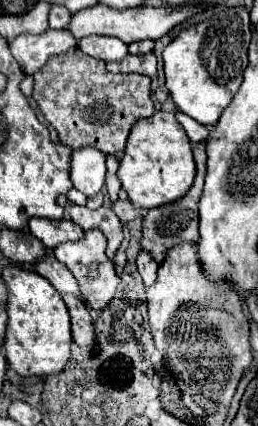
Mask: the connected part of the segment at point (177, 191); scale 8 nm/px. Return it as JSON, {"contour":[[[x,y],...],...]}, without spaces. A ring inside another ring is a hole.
{"contour":[[[158,110],[154,116],[142,118],[142,122],[134,124],[134,130],[130,130],[130,138],[126,142],[126,150],[124,150],[124,156],[118,166],[118,180],[120,180],[122,188],[126,190],[132,206],[146,208],[146,210],[158,208],[162,204],[170,204],[170,202],[182,198],[190,190],[190,186],[194,182],[192,148],[190,148],[190,140],[186,136],[184,128],[178,124],[178,120],[174,118],[172,112]]]}

